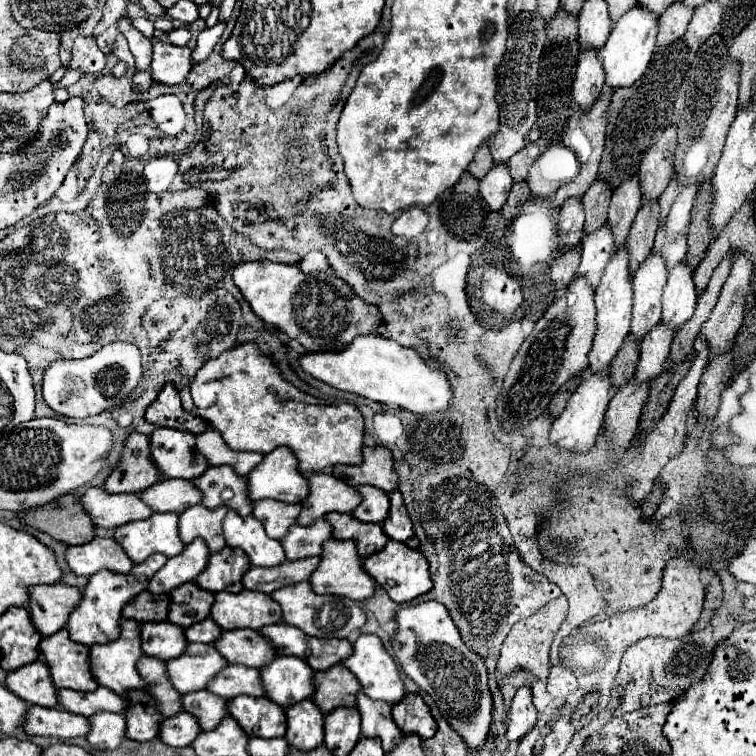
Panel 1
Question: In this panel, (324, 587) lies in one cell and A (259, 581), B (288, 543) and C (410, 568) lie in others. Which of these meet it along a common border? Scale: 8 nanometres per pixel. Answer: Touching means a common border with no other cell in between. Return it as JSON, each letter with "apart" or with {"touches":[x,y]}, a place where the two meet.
{"A":{"touches":[314,569]},"B":{"touches":[323,543]},"C":{"touches":[368,573]}}

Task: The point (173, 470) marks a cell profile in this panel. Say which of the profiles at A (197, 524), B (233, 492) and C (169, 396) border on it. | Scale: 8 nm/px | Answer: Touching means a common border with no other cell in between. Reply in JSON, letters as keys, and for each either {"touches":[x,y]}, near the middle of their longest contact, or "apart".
{"A":"apart","B":{"touches":[199,474]},"C":{"touches":[176,429]}}

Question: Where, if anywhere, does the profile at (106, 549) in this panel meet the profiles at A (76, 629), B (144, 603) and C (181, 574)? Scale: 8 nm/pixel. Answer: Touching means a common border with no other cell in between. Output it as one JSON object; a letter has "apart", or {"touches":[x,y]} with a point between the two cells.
{"A":{"touches":[111,571]},"B":"apart","C":"apart"}

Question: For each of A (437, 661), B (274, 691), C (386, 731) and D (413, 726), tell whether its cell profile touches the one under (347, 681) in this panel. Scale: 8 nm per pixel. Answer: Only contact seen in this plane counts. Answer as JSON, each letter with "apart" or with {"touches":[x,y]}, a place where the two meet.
{"A":"apart","B":{"touches":[313,684]},"C":{"touches":[355,698]},"D":"apart"}

